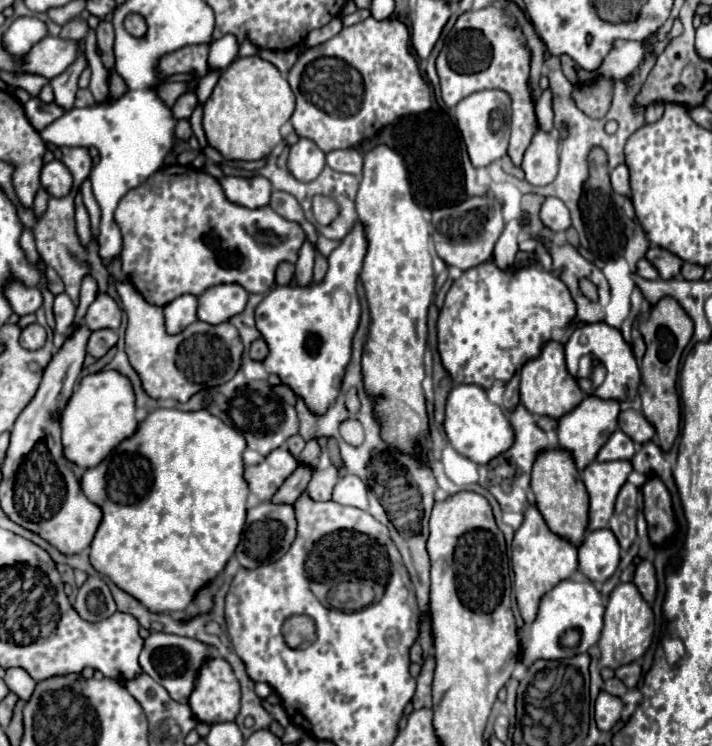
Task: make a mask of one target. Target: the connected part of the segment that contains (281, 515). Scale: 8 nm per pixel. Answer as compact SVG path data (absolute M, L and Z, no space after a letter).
M261 502L259 506L247 510L247 524L241 534L241 542L237 546L235 558L247 570L253 570L261 564L277 562L287 554L293 540L297 536L297 518L295 508L291 504L275 504L275 502Z

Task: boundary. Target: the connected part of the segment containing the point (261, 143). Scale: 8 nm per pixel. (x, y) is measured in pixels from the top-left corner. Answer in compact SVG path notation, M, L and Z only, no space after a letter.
M259 56L237 58L229 68L221 72L217 86L203 106L203 130L207 134L209 146L219 150L225 160L261 160L281 142L281 126L291 118L293 110L295 96L289 88L289 82L271 62Z

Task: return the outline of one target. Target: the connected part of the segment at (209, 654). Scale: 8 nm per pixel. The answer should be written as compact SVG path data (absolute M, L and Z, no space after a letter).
M155 632L145 640L143 652L139 656L139 664L143 668L145 674L149 674L155 682L159 682L173 700L187 704L189 696L195 688L197 676L201 666L213 658L215 648L211 644L199 642L195 638L187 638L187 636L177 636L177 634L165 634L165 632Z

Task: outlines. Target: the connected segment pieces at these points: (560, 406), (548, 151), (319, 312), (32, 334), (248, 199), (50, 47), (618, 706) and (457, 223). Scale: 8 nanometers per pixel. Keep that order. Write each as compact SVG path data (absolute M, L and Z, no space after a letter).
M547 342L541 356L537 360L527 362L521 368L521 404L531 412L539 416L549 418L561 418L575 410L583 400L583 392L577 386L577 380L567 372L565 368L565 356L563 346L559 342Z
M537 132L525 152L525 178L533 186L547 186L557 176L559 166L559 142L553 134Z
M355 222L351 232L341 240L341 244L329 256L329 270L321 284L311 284L307 288L301 286L277 286L273 288L263 302L255 310L257 328L263 340L269 346L269 354L263 360L263 366L269 374L277 374L283 384L287 384L297 396L305 400L305 404L315 414L323 414L339 396L341 378L345 366L351 358L351 340L359 324L361 306L357 298L357 278L363 266L363 258L367 254L367 234L361 222Z
M29 324L21 332L21 342L23 342L23 348L27 348L27 350L43 348L45 338L47 338L47 334L45 334L45 328L41 324Z
M223 176L221 188L225 196L245 208L261 208L269 204L271 198L271 182L263 176L241 178L241 176Z
M45 36L17 62L19 74L39 74L45 78L59 76L75 60L77 44Z
M601 692L597 702L595 702L595 720L599 730L611 730L619 720L621 720L621 712L623 712L623 702L621 698Z
M493 194L471 196L465 202L449 208L433 210L433 226L435 226L435 250L439 258L447 266L455 266L459 270L469 270L479 266L493 256L493 246L503 232L503 206L495 206Z

